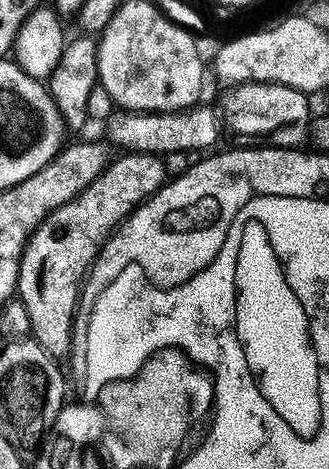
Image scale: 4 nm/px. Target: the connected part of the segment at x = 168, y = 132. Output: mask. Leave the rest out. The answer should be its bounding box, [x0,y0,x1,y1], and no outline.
[108,109,222,158]

